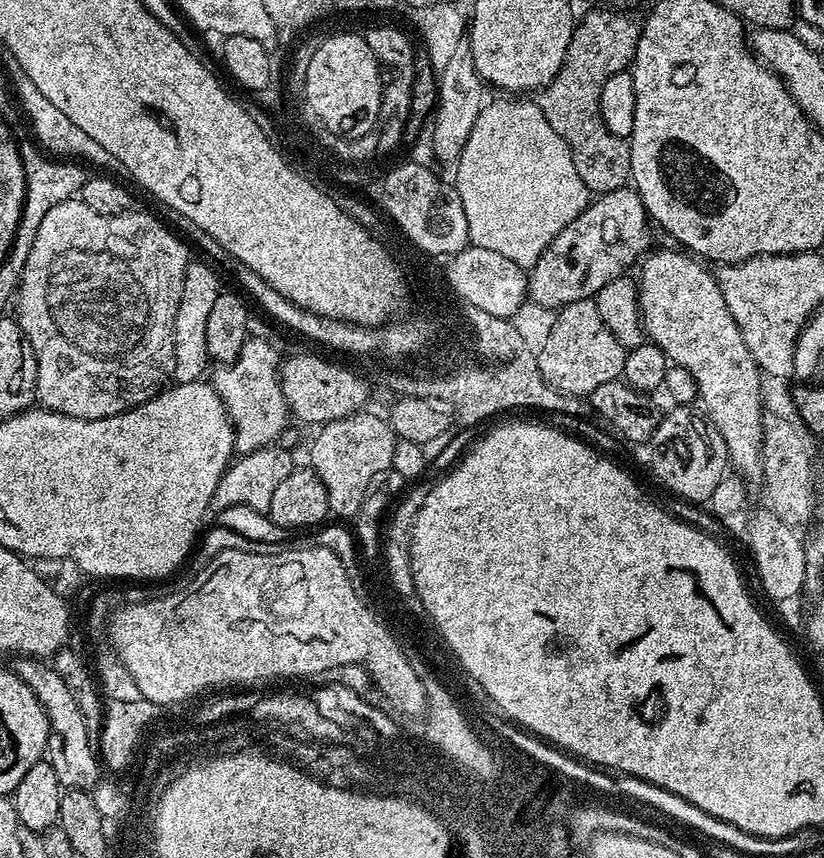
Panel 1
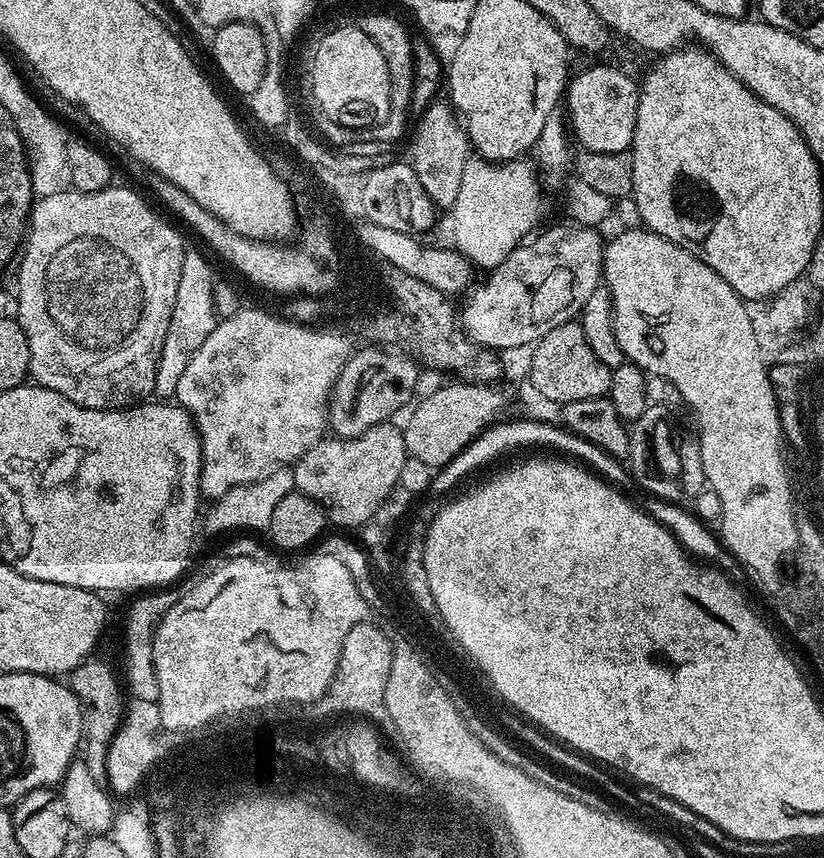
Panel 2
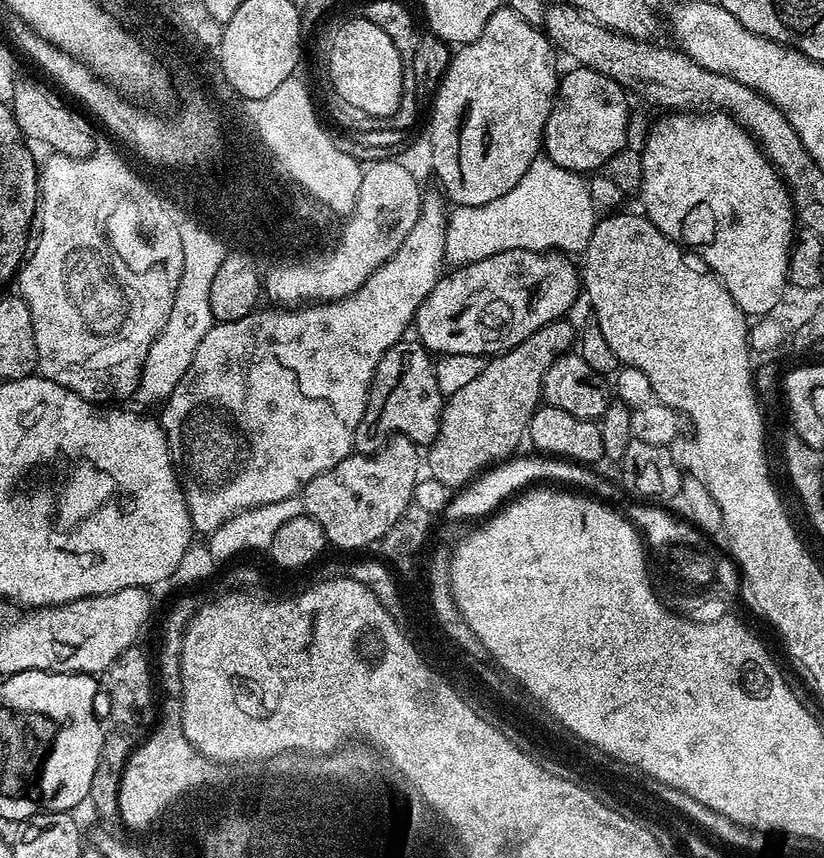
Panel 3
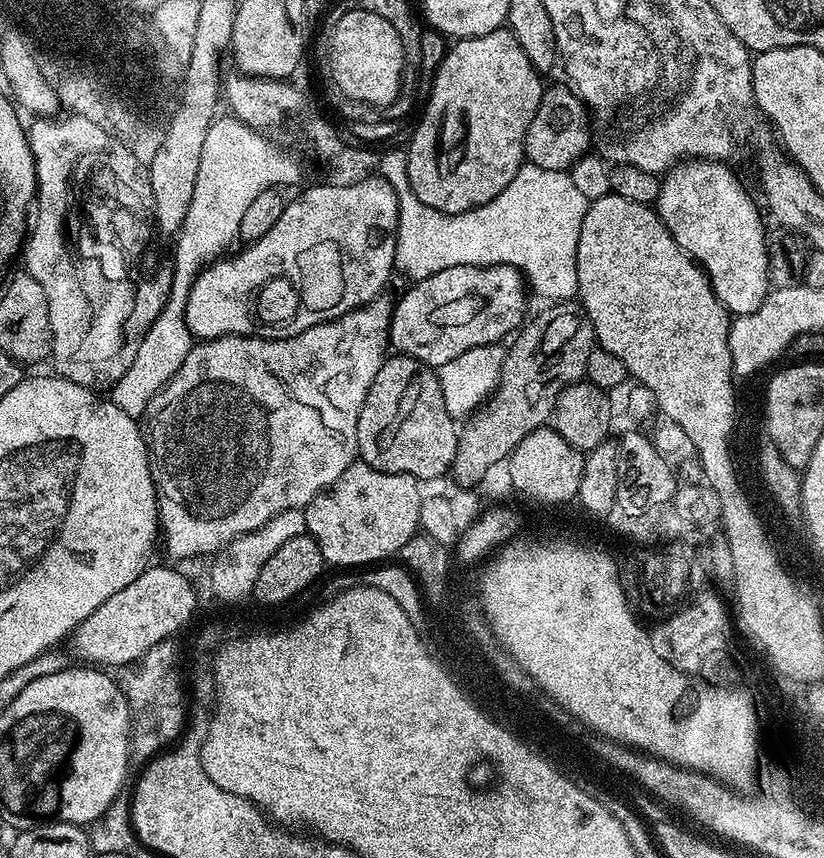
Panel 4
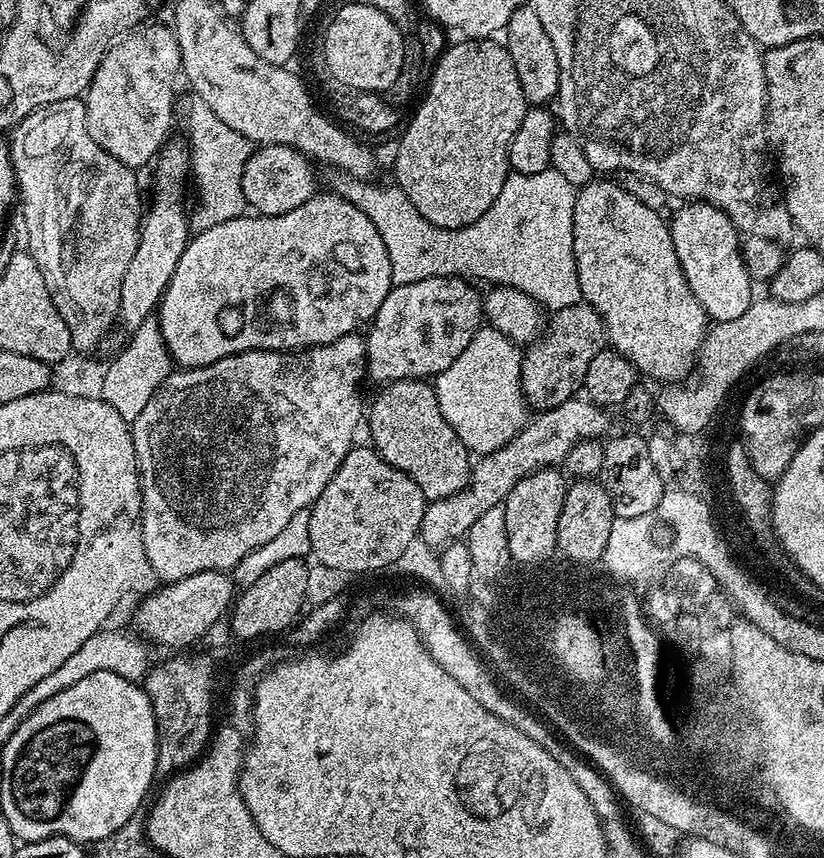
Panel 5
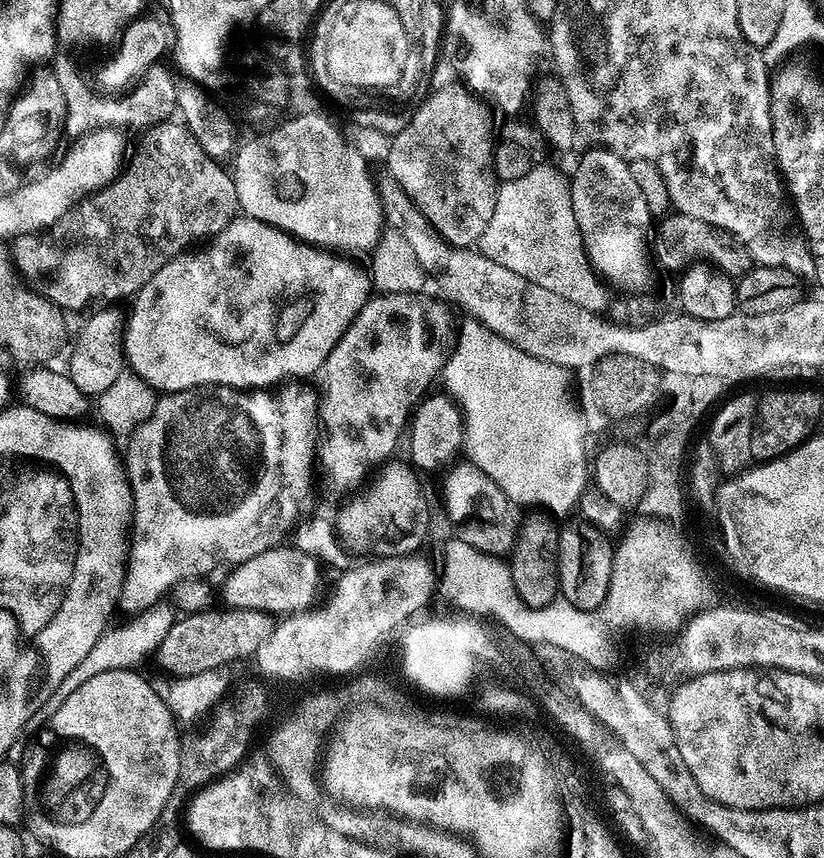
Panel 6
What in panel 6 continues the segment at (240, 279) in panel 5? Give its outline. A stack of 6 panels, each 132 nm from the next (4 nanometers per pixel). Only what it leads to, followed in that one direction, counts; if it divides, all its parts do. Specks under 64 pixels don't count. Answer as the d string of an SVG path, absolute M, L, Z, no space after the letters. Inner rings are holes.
M249 216L243 218L237 218L230 221L224 229L219 232L218 235L211 241L210 246L200 246L195 250L189 250L179 256L174 257L170 262L166 262L166 266L162 266L162 270L158 270L158 274L154 274L154 278L150 278L150 282L146 282L146 286L142 286L142 290L136 293L134 301L132 303L132 314L127 315L127 329L124 331L124 355L126 357L126 364L131 371L135 372L136 375L141 376L145 382L147 382L153 390L160 394L167 394L170 392L181 392L182 390L190 390L191 388L207 388L210 384L221 384L222 386L231 386L232 388L242 388L245 390L268 390L273 386L279 385L281 382L291 381L293 378L300 378L296 376L312 376L321 371L324 367L324 363L328 361L328 356L334 350L334 346L342 338L342 334L346 334L346 330L354 322L356 315L364 309L364 305L368 303L370 297L374 292L374 283L371 275L367 271L364 272L355 264L355 259L346 258L350 260L343 260L343 255L337 254L332 250L325 250L317 246L305 243L303 240L299 240L292 236L288 232L284 232L280 228L270 226L266 222L261 220L255 220Z

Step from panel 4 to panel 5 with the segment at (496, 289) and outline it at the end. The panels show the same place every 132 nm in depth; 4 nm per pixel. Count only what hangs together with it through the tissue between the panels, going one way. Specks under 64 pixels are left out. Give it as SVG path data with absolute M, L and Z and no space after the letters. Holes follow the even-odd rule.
M435 276L422 278L422 282L395 285L386 294L380 309L370 321L366 332L368 355L366 372L369 377L377 380L377 385L391 384L394 380L423 380L435 378L442 370L470 346L470 338L481 328L484 320L484 302L481 293L471 288L467 279L459 276Z

